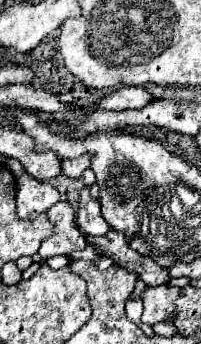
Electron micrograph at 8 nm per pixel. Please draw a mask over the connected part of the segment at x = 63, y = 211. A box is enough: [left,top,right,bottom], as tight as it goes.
[40,201,88,259]

